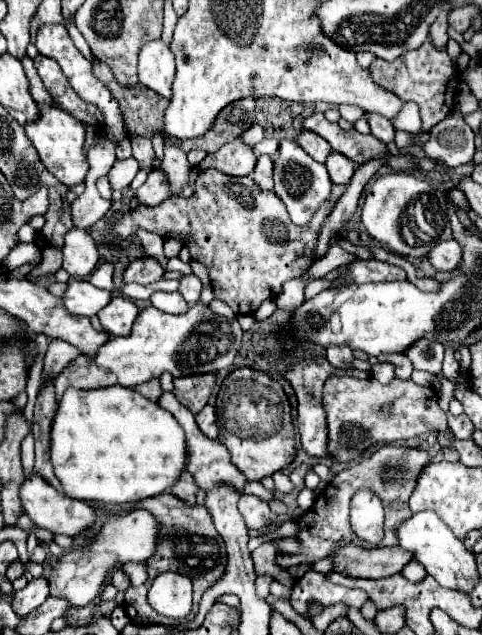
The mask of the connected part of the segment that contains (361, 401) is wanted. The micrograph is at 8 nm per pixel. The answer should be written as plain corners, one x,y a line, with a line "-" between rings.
331,376
325,382
325,410
327,410
327,422
329,422
329,454
347,464
359,460
365,450
369,450
375,444
391,444
399,440
409,440
425,432
445,432
447,430
447,414
437,404
437,394
433,388
419,386
413,380
399,380
395,378
389,384
381,384
375,378
359,380
353,376

